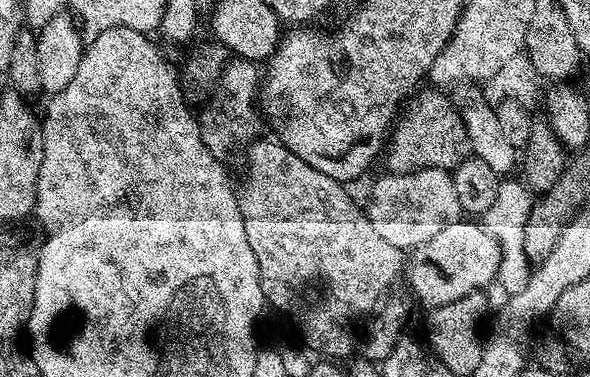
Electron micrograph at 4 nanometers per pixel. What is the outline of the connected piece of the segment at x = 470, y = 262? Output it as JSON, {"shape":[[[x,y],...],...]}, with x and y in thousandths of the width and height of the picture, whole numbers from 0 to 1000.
{"shape":[[[781,581],[749,613],[736,621],[732,634],[722,637],[705,653],[688,682],[688,756],[697,785],[719,806],[725,820],[741,820],[756,804],[769,804],[769,793],[783,793],[783,782],[825,769],[827,753],[834,756],[841,743],[841,721],[846,719],[847,658],[837,631],[820,610],[819,594],[807,581]]]}

